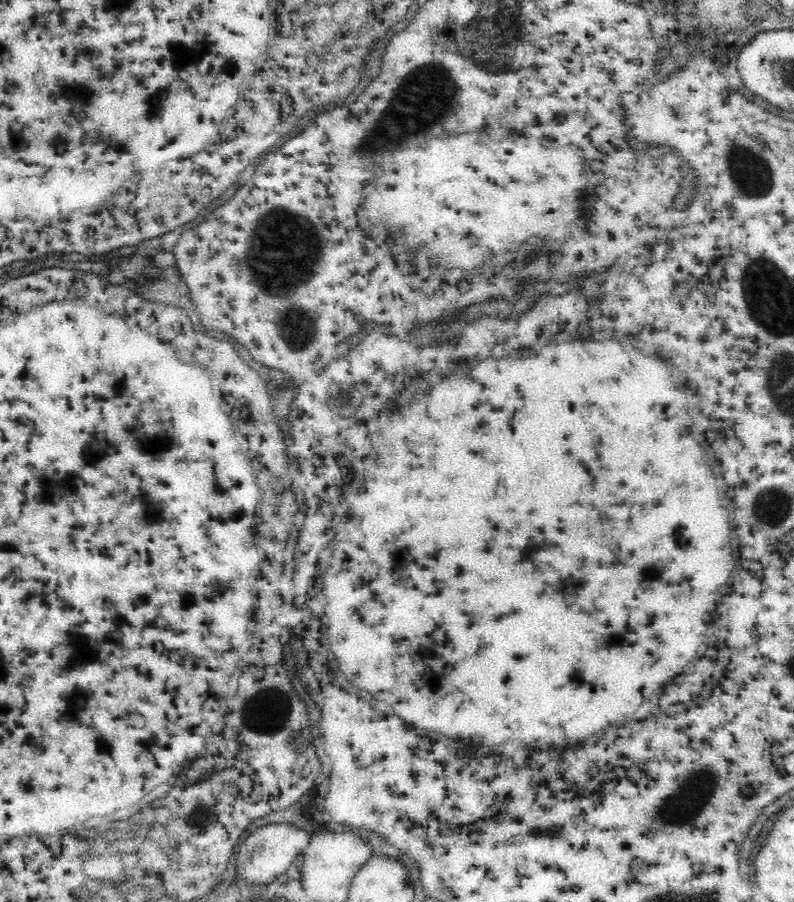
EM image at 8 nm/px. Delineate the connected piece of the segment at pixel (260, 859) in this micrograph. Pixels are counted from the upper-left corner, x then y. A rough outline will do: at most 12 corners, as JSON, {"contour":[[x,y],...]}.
{"contour":[[268,824],[238,848],[240,885],[270,884],[310,834]]}

